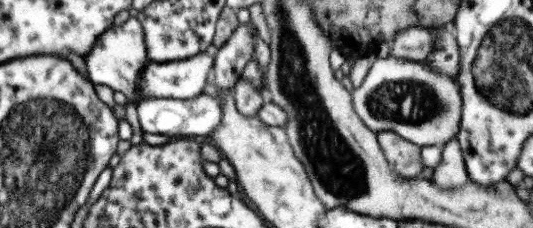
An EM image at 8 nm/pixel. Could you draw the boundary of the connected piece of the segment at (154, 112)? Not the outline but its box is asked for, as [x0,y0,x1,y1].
[137,92,222,137]

